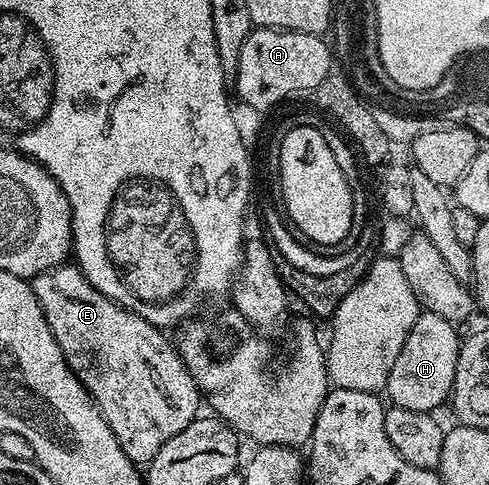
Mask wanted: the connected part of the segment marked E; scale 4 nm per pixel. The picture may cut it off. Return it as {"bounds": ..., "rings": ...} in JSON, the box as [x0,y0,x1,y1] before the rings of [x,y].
{"bounds":[32,265,200,465],"rings":[[[63,265],[48,269],[34,276],[32,286],[36,301],[40,301],[40,309],[48,321],[48,329],[52,329],[56,345],[60,345],[60,353],[64,353],[64,361],[68,361],[72,373],[84,385],[100,409],[104,421],[108,421],[116,441],[120,443],[120,449],[124,449],[126,456],[136,465],[150,464],[152,457],[160,453],[160,445],[172,441],[180,429],[184,429],[200,415],[200,392],[177,346],[171,340],[169,343],[162,336],[165,334],[144,321],[144,317],[104,297],[104,293],[100,293],[82,276],[77,266]]]}

